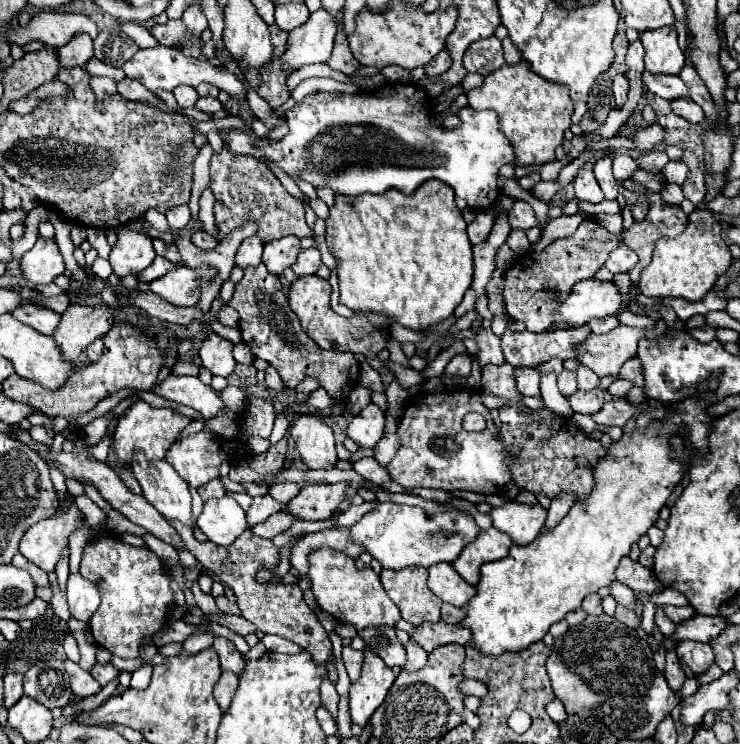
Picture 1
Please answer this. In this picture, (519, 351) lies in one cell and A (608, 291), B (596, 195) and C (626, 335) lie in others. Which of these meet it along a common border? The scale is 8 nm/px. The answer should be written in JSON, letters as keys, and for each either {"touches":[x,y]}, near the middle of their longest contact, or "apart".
{"A":{"touches":[579,326]},"B":"apart","C":{"touches":[582,345]}}

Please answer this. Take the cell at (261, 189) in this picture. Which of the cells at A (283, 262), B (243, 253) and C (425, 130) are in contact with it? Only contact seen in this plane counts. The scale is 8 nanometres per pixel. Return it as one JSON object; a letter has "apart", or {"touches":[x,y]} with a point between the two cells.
{"A":{"touches":[282,238]},"B":{"touches":[259,239]},"C":{"touches":[245,155]}}

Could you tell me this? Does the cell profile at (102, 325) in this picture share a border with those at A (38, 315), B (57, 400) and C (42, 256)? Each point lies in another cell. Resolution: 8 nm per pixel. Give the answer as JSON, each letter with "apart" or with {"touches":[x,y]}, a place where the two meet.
{"A":{"touches":[56,324]},"B":{"touches":[107,331]},"C":"apart"}

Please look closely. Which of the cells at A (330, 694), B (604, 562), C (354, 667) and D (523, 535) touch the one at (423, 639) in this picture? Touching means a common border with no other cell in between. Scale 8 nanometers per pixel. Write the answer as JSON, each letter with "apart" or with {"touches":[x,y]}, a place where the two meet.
{"A":"apart","B":{"touches":[468,629]},"C":"apart","D":"apart"}

